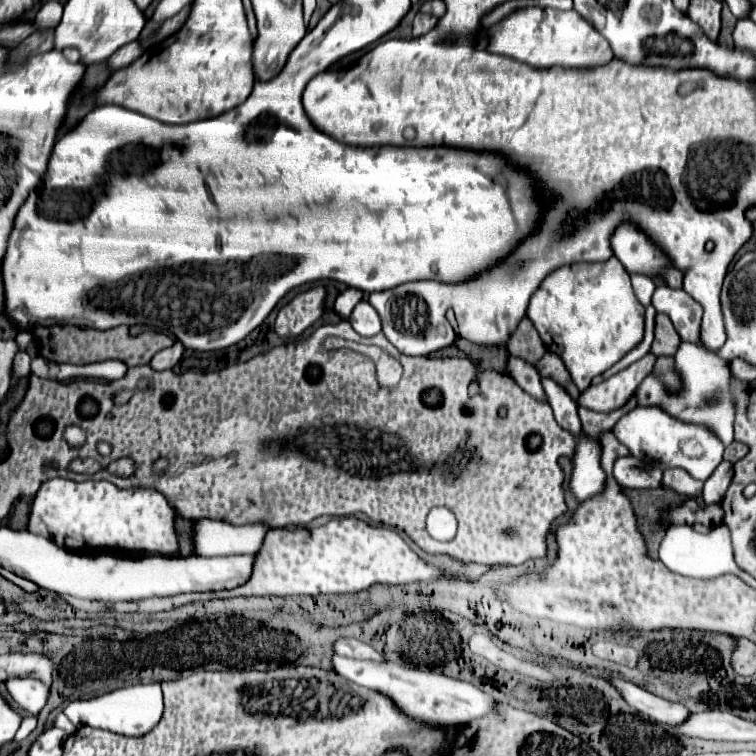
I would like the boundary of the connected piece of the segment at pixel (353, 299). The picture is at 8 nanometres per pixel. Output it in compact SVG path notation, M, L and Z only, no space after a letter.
M347 288L345 292L341 292L335 300L335 312L341 316L341 318L349 318L349 312L355 308L357 302L361 302L361 290L357 288Z

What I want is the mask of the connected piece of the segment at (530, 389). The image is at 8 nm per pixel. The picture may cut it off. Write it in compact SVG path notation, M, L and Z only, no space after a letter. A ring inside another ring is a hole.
M509 356L507 370L509 370L511 378L513 378L527 394L531 394L533 398L537 398L539 402L547 402L547 396L545 396L543 386L541 386L541 376L539 376L539 372L537 372L531 364L527 364L527 362L519 360L519 358Z

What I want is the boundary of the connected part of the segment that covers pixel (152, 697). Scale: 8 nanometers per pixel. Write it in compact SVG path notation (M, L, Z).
M157 682L127 686L127 688L121 688L121 690L91 698L91 700L75 700L63 712L75 726L83 724L83 726L123 734L123 736L143 736L159 722L163 714L161 686Z

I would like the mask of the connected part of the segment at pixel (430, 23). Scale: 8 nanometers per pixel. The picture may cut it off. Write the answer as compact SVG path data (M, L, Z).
M419 12L419 14L415 16L415 20L413 20L413 36L423 36L423 34L427 34L427 32L435 26L435 22L437 22L435 16Z

